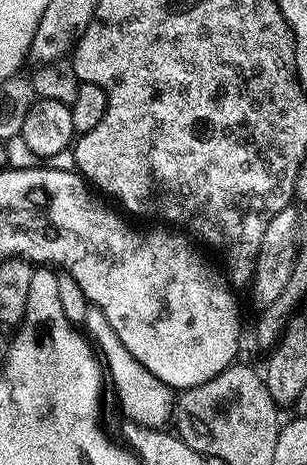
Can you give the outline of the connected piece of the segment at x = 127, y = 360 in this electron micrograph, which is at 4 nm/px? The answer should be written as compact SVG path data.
M104 319L96 320L88 322L88 325L90 325L89 329L87 328L87 333L95 342L100 356L103 358L108 380L109 377L113 380L113 389L117 392L117 401L121 404L122 411L125 412L124 420L142 425L144 429L164 430L168 426L165 424L170 424L173 421L175 391L155 375L151 375L151 371L147 371L147 367L143 367L143 363L127 347L123 347L123 343L119 339L119 335L115 335L111 323L107 323Z

